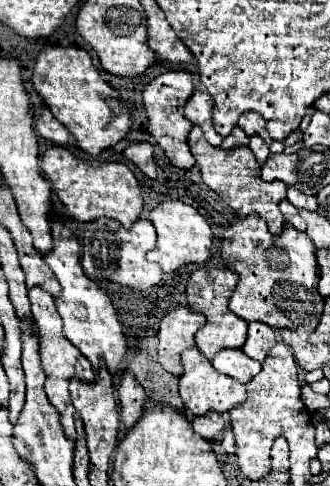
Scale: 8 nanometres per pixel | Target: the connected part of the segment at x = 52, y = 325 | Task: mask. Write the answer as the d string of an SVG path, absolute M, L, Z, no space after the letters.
M33 287L27 291L29 303L31 303L31 313L33 319L37 323L39 329L39 347L41 347L41 365L45 371L45 393L51 401L51 405L61 413L61 425L67 433L67 437L71 441L75 441L75 427L73 427L73 403L71 403L71 395L69 395L69 381L73 377L81 377L81 379L93 379L93 371L91 365L85 357L81 357L81 353L77 353L77 347L65 339L63 335L63 325L61 325L61 317L57 313L57 307L53 305L53 297L49 293L45 293L41 287Z

